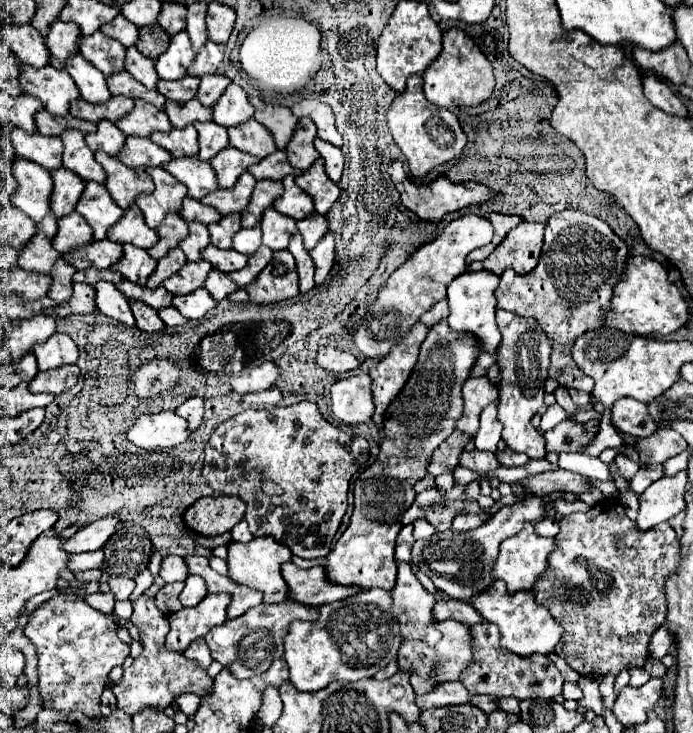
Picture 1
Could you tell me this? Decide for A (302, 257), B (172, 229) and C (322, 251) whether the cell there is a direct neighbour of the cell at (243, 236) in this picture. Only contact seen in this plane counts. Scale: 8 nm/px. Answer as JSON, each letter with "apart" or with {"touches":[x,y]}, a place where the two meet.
{"A":"apart","B":"apart","C":"apart"}

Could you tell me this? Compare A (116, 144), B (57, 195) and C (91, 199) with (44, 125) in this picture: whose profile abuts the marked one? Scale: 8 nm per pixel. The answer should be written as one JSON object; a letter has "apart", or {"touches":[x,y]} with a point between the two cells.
{"A":{"touches":[94,132]},"B":"apart","C":"apart"}

